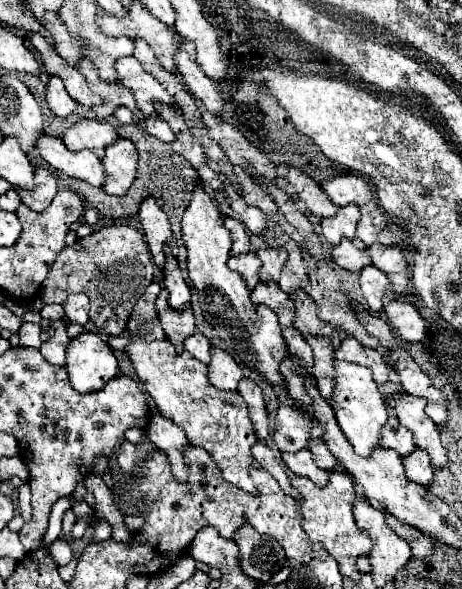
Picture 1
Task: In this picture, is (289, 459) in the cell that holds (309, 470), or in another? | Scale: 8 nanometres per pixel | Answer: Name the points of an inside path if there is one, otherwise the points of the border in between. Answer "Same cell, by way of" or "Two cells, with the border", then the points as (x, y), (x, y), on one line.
Same cell, by way of (300, 467)

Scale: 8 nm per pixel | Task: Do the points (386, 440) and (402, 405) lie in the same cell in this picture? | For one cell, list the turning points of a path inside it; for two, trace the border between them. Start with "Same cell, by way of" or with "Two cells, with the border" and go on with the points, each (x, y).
Two cells, with the border (391, 413), (396, 415), (398, 422), (404, 428), (412, 432), (417, 447)

